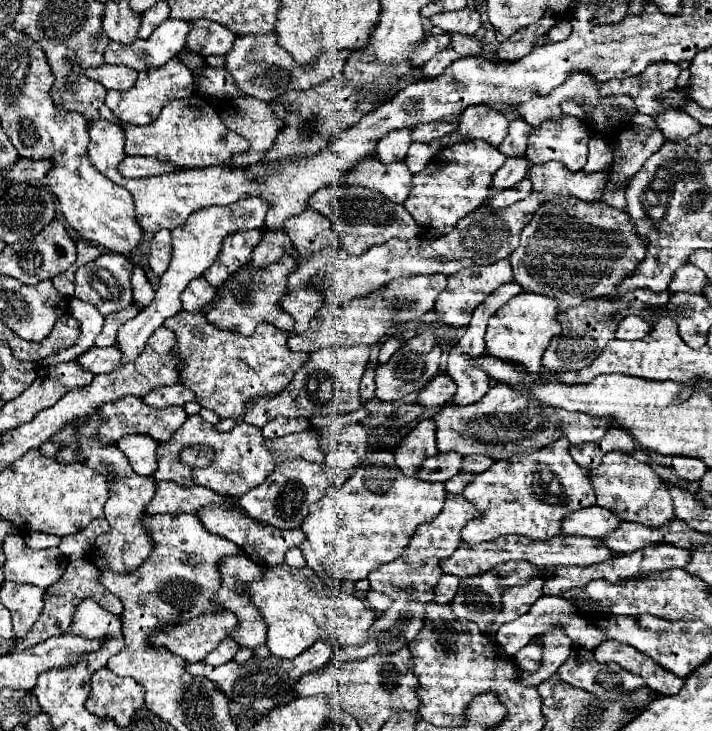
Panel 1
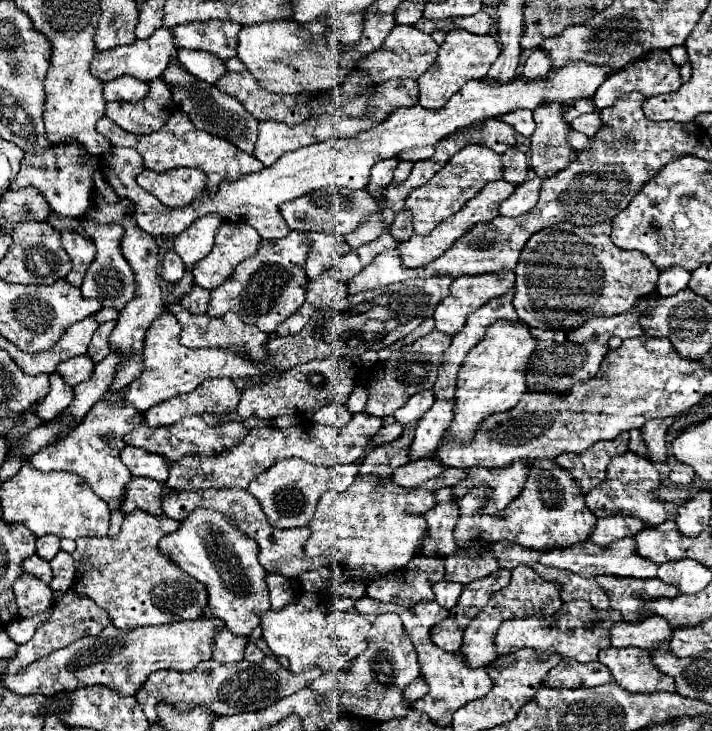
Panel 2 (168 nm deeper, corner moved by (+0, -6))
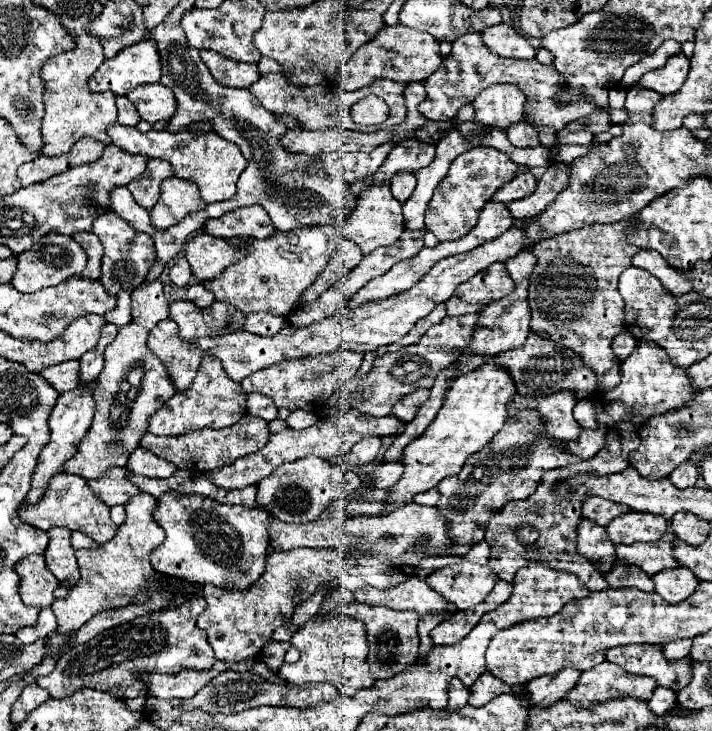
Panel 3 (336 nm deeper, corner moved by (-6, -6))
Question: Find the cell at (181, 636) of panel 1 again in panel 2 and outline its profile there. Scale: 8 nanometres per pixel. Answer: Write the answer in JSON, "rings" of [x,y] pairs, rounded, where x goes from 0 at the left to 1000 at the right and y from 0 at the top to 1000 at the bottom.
{"rings":[[[308,845],[251,848],[226,856],[198,859],[162,859],[150,856],[136,870],[122,870],[105,881],[77,889],[72,897],[52,903],[21,925],[4,925],[13,944],[27,949],[74,952],[80,947],[100,947],[119,938],[150,938],[167,952],[190,952],[206,933],[206,925],[221,917],[268,919],[279,906],[296,903],[299,870],[313,856]]]}

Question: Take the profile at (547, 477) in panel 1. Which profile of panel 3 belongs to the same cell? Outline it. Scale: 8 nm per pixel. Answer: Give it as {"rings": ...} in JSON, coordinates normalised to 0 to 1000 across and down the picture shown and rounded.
{"rings":[[[816,709],[816,717],[810,722],[810,750],[819,761],[824,761],[830,769],[844,769],[850,782],[858,780],[864,769],[864,747],[853,736],[850,722],[841,717],[833,717],[833,711]]]}

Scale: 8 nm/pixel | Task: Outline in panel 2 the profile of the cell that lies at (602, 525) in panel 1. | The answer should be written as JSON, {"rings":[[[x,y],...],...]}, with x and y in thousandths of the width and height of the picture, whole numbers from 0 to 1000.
{"rings":[[[864,703],[864,706],[853,706],[853,709],[841,709],[838,720],[830,731],[830,741],[836,744],[858,744],[869,736],[878,733],[892,733],[897,731],[906,720],[903,711],[892,709],[892,706],[875,706],[875,703]]]}

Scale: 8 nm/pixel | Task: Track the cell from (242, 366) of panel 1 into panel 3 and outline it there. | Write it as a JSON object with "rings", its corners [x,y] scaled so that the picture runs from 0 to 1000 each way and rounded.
{"rings":[[[265,410],[240,413],[237,435],[251,443],[254,465],[277,465],[288,460],[313,460],[341,451],[344,430],[316,413],[299,413],[294,421],[277,421]]]}

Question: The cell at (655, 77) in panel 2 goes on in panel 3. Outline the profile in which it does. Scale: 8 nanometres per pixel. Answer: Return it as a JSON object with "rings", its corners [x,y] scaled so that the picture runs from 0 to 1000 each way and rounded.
{"rings":[[[956,71],[956,74],[942,77],[934,90],[906,98],[897,115],[903,120],[920,123],[937,131],[937,129],[948,129],[959,118],[959,112],[965,109],[965,98],[968,98],[968,79]]]}

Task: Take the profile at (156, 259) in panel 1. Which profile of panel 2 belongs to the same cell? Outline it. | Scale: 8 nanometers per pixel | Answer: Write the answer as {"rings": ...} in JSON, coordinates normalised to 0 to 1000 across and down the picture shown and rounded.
{"rings":[[[237,342],[229,353],[229,364],[226,364],[226,378],[232,386],[251,386],[257,380],[260,372],[260,361],[254,356],[254,350],[246,342]]]}

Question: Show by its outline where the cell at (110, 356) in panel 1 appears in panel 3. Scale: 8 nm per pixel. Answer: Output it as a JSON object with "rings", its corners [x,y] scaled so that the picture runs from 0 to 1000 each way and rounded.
{"rings":[[[97,492],[91,498],[77,498],[74,503],[63,503],[63,509],[55,509],[63,514],[66,523],[74,525],[83,536],[105,534],[111,528],[111,492]]]}

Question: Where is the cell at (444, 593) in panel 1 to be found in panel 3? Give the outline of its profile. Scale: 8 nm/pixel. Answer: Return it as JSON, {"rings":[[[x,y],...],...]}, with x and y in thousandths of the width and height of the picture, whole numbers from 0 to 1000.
{"rings":[[[656,769],[608,780],[600,788],[600,799],[628,824],[639,826],[642,834],[656,834],[673,826],[692,807],[695,796],[698,785],[687,774]]]}

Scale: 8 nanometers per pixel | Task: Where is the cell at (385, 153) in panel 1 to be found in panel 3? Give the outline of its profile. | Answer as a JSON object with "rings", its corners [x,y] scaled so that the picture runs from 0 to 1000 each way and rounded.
{"rings":[[[524,252],[524,257],[513,257],[513,263],[507,263],[507,268],[504,268],[501,285],[479,306],[479,320],[485,326],[493,326],[510,342],[510,347],[524,345],[532,337],[549,337],[555,328],[560,328],[566,315],[569,312],[566,312],[563,279],[552,271],[546,252],[532,252],[532,254]]]}

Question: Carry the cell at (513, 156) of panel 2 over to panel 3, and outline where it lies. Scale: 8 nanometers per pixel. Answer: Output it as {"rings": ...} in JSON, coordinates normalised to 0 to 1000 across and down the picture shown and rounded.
{"rings":[[[732,230],[732,233],[726,233],[726,241],[715,252],[706,252],[695,263],[692,274],[706,276],[706,279],[712,279],[718,274],[729,274],[729,271],[743,268],[751,260],[751,254],[754,254],[754,249],[751,249],[746,233],[743,230]]]}

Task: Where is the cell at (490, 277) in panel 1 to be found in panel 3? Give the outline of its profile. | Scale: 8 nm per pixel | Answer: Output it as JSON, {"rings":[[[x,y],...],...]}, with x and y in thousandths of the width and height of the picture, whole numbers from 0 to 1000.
{"rings":[[[695,358],[692,364],[670,372],[664,383],[656,383],[636,399],[636,405],[625,413],[631,432],[653,432],[662,427],[673,427],[690,410],[706,408],[721,399],[721,383],[706,358]]]}

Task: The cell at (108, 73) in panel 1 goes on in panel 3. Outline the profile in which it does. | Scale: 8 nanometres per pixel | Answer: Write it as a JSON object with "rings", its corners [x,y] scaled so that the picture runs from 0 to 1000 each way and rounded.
{"rings":[[[223,112],[221,115],[198,115],[176,131],[190,142],[198,164],[204,164],[209,170],[240,161],[249,148],[243,126]]]}

